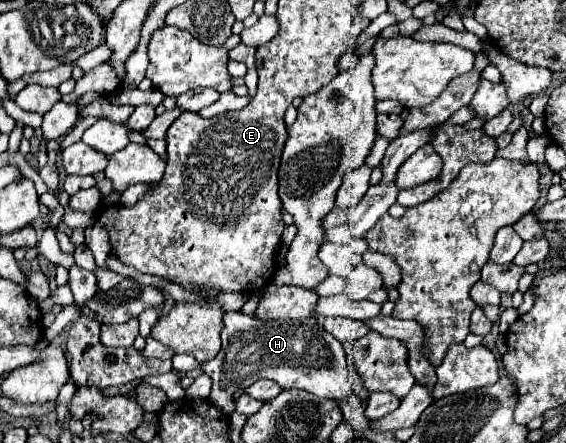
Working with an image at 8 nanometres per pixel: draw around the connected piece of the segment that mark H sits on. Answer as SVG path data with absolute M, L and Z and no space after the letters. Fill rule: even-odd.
M232 310L226 312L222 320L222 348L216 358L204 362L200 370L214 382L208 400L224 414L234 412L234 392L240 392L262 378L274 380L280 388L300 388L330 400L342 400L352 392L346 368L348 354L344 346L312 316L302 318L300 322L272 322L260 320L254 314L244 314L242 310Z

